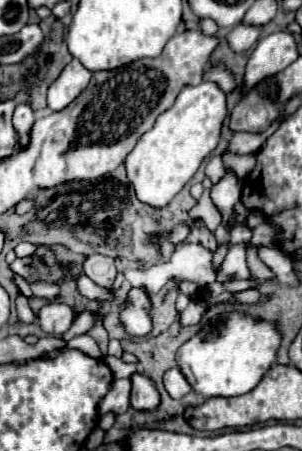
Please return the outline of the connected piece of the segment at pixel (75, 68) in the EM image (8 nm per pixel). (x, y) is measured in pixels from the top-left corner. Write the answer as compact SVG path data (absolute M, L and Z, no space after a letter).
M73 58L65 66L61 76L49 86L47 106L53 112L63 110L65 106L69 106L87 88L89 80L91 80L91 72L77 58Z

